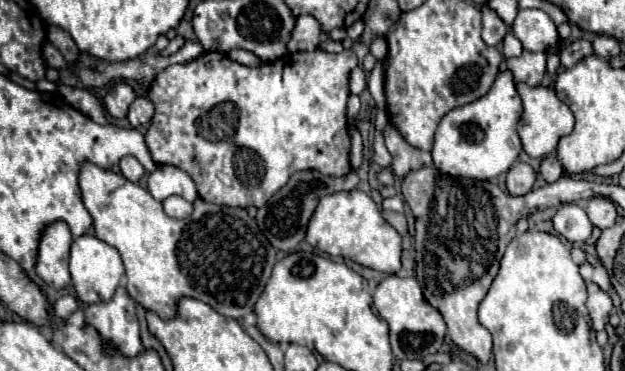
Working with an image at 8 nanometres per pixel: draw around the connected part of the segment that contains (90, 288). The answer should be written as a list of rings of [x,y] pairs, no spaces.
[[[84,234],[72,242],[70,274],[72,274],[72,284],[76,288],[78,300],[84,304],[92,304],[92,300],[110,300],[112,298],[112,292],[116,292],[124,276],[124,264],[116,248],[98,240],[94,234]]]

